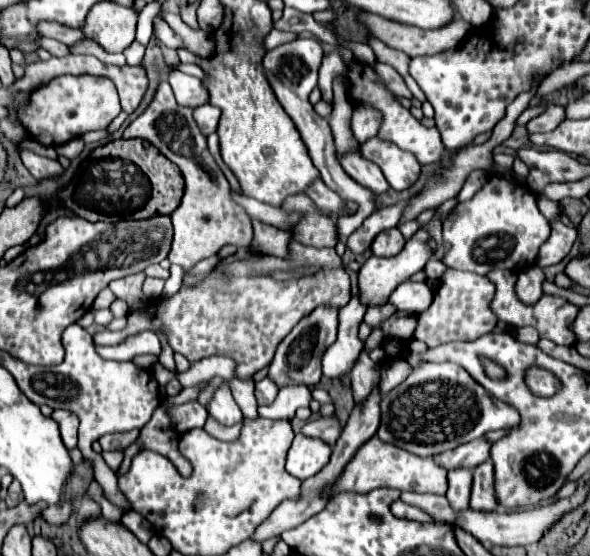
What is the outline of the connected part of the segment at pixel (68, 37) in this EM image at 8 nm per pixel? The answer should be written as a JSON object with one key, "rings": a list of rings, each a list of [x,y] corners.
{"rings":[[[40,20],[38,22],[38,32],[42,34],[42,36],[48,36],[48,38],[54,38],[54,40],[60,40],[60,42],[64,42],[64,44],[74,44],[76,40],[80,40],[80,38],[84,38],[82,34],[80,34],[80,30],[76,30],[76,28],[68,28],[68,26],[62,26],[60,22],[48,22],[48,20]]]}

